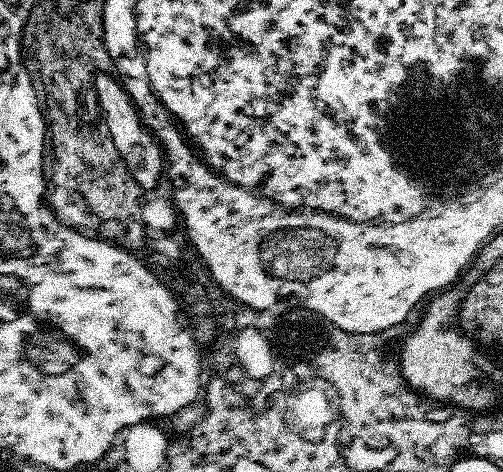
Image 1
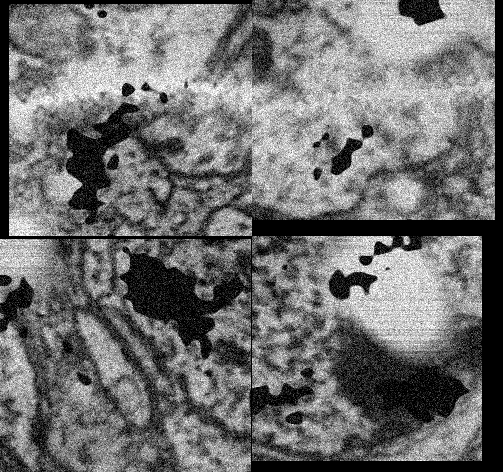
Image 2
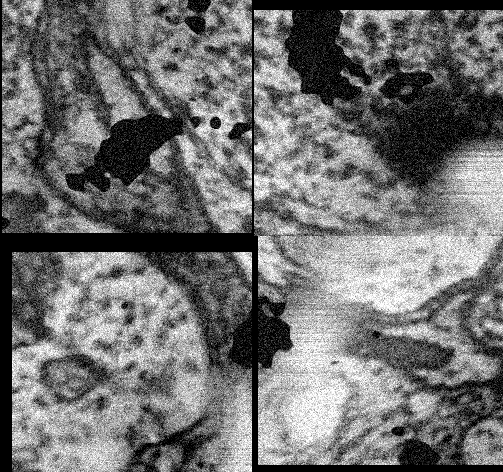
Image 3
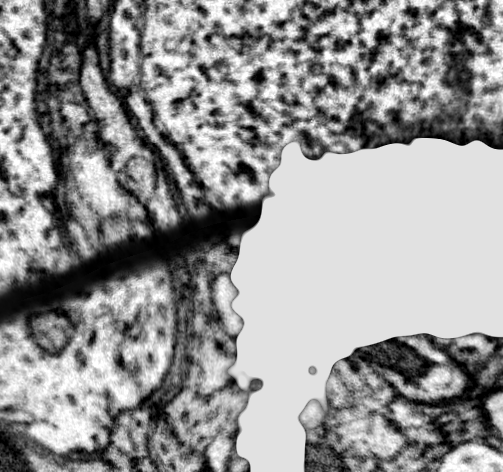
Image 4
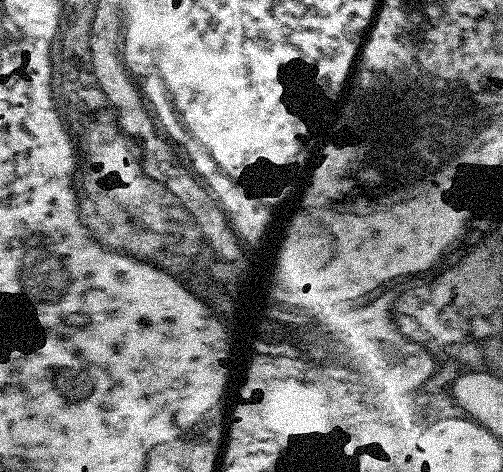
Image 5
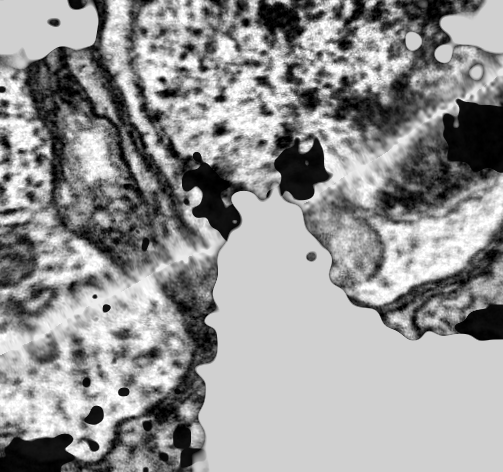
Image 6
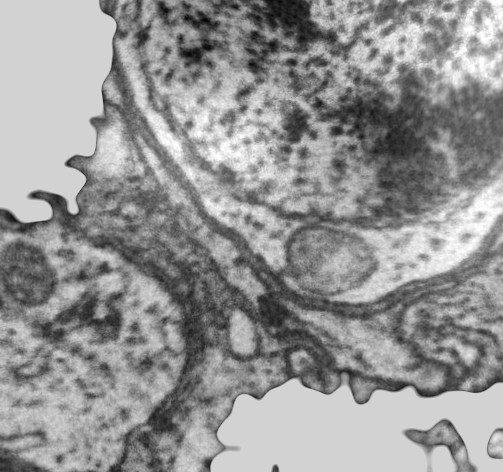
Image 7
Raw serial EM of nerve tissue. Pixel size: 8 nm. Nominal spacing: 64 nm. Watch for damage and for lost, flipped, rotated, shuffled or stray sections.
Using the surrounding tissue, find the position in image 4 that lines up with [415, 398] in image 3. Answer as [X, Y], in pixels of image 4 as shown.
[396, 404]

